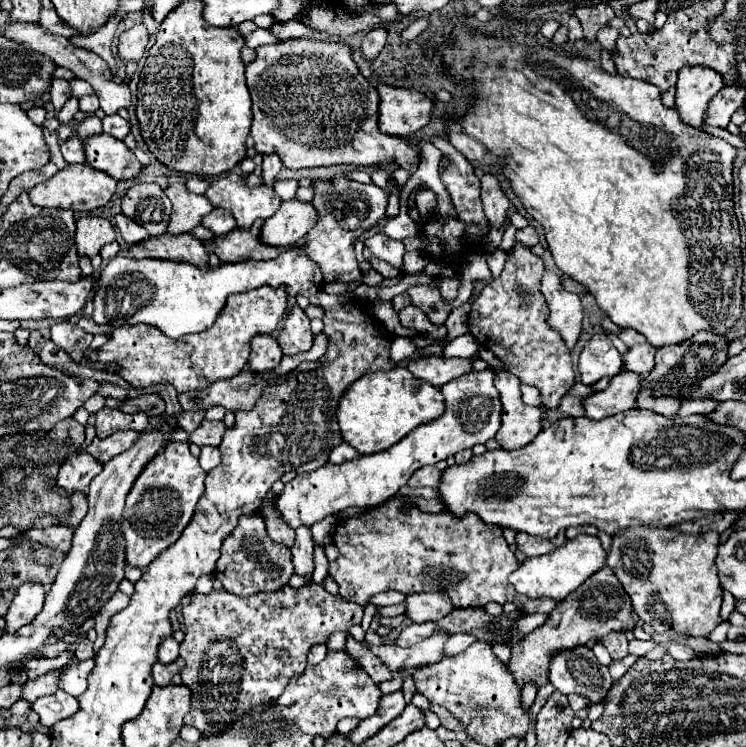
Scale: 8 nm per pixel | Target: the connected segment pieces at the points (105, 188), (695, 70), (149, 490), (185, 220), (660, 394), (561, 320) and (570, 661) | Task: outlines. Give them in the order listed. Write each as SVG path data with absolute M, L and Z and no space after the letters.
M67 164L53 178L31 188L29 198L35 206L43 206L43 208L69 208L69 210L75 210L75 212L89 212L89 210L107 206L111 196L115 194L115 186L117 186L115 178L107 176L105 172L91 168L89 164L79 164L79 166Z
M687 66L679 70L677 98L675 106L681 120L689 126L699 128L703 124L703 114L707 102L723 88L723 78L719 72L705 66Z
M171 442L167 450L155 456L141 476L135 480L127 504L123 510L123 534L127 540L127 562L139 568L147 568L159 552L177 542L181 532L193 518L199 496L205 488L207 472L199 466L199 460L189 452L187 442Z
M181 182L169 184L165 194L173 204L167 234L189 234L195 226L201 224L201 218L213 210L211 202L205 196L189 192Z
M697 332L695 336L691 336L691 340L685 340L683 344L671 344L663 350L657 350L655 368L643 380L643 386L637 396L637 408L647 408L663 416L673 416L681 406L679 396L695 388L695 382L703 380L705 376L711 376L711 372L715 372L721 364L727 362L727 348L729 336L715 332Z
M545 270L541 278L541 292L549 304L549 326L559 330L567 348L573 348L579 332L581 332L581 318L583 308L577 294L571 294L563 288L563 278L553 272Z
M579 646L571 648L571 652L559 652L559 656L551 660L549 682L563 694L577 692L595 704L611 688L613 678L609 676L609 668L595 658L591 648Z

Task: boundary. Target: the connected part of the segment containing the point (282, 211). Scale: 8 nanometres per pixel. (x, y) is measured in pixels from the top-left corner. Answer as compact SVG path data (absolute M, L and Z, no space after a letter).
M287 200L263 222L263 244L289 248L315 226L315 220L317 212L311 202Z

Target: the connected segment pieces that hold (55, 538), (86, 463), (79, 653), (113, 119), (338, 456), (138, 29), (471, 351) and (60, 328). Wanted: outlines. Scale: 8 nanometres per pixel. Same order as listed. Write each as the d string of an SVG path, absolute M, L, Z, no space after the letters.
M49 526L49 528L33 528L25 534L26 538L31 538L47 548L59 550L59 552L67 552L71 548L71 536L73 536L73 528L69 526Z
M87 452L69 454L57 474L57 486L63 488L69 496L73 492L83 492L87 496L87 488L91 480L101 472L101 464Z
M89 638L81 640L81 642L77 644L75 656L77 656L77 660L87 660L87 658L93 658L93 656L95 656L95 652L93 652L93 642L91 642Z
M119 114L105 116L105 118L103 118L103 132L109 132L111 136L123 140L123 138L129 134L129 122L123 120Z
M339 444L339 446L335 446L335 448L331 450L329 462L331 462L331 464L343 464L343 462L347 462L347 460L353 460L355 456L357 456L357 450L355 450L355 448L351 448L349 444Z
M135 24L133 28L129 28L127 32L123 32L119 36L119 46L117 46L117 58L123 62L139 62L141 56L145 54L145 46L147 46L147 30L143 24Z
M463 334L463 336L457 336L455 340L451 340L447 344L447 348L443 350L443 354L449 358L473 358L477 354L477 350L479 350L477 340L471 334Z
M63 320L63 322L57 322L51 326L51 340L59 348L63 348L73 358L73 362L79 364L79 362L83 362L85 350L91 346L93 334L81 330L77 324Z

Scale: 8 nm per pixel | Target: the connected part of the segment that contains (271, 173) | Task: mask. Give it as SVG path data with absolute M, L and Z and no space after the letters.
M265 154L263 156L263 180L265 180L265 184L267 186L271 186L273 184L273 180L275 180L275 176L279 174L279 170L283 168L283 164L281 164L281 158L277 156L277 154Z

